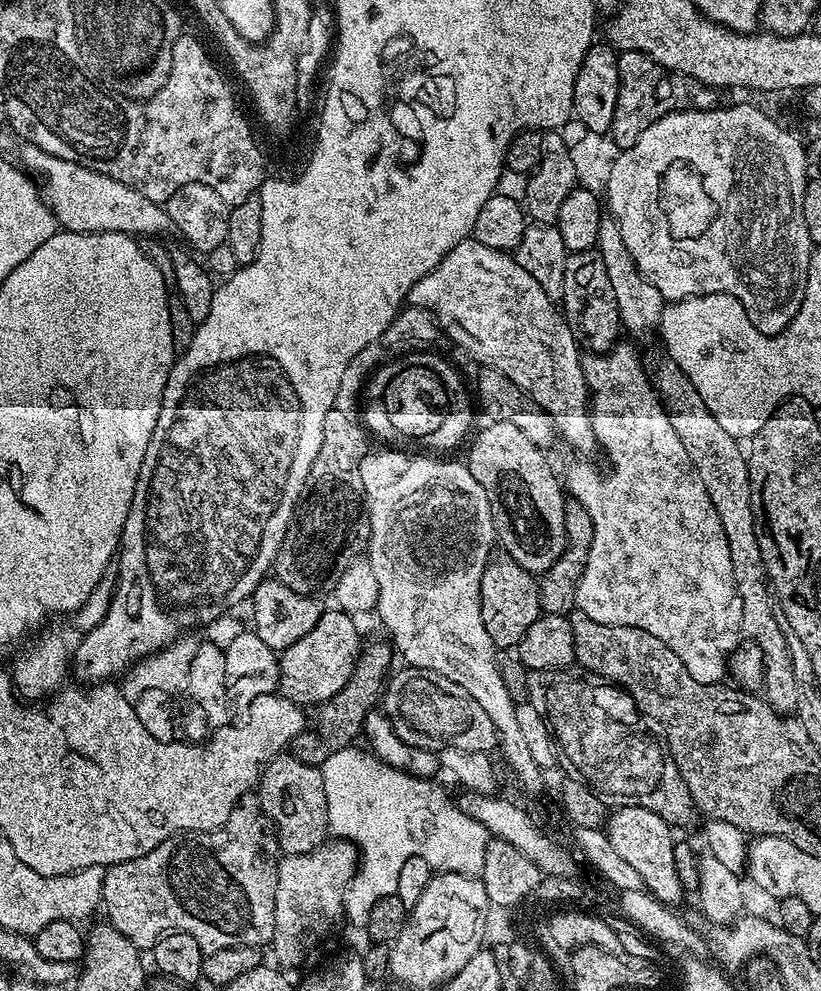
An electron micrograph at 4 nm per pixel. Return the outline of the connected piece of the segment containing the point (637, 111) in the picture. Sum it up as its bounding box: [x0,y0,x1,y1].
[610,52,717,150]

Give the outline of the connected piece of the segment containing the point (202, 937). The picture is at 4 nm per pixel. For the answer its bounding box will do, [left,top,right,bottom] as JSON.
[102,795,278,954]

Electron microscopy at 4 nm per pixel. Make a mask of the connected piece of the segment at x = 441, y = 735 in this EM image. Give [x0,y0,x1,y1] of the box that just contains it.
[382,667,497,753]

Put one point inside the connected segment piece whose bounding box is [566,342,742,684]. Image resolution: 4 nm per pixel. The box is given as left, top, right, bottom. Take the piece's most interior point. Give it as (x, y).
(658, 561)

